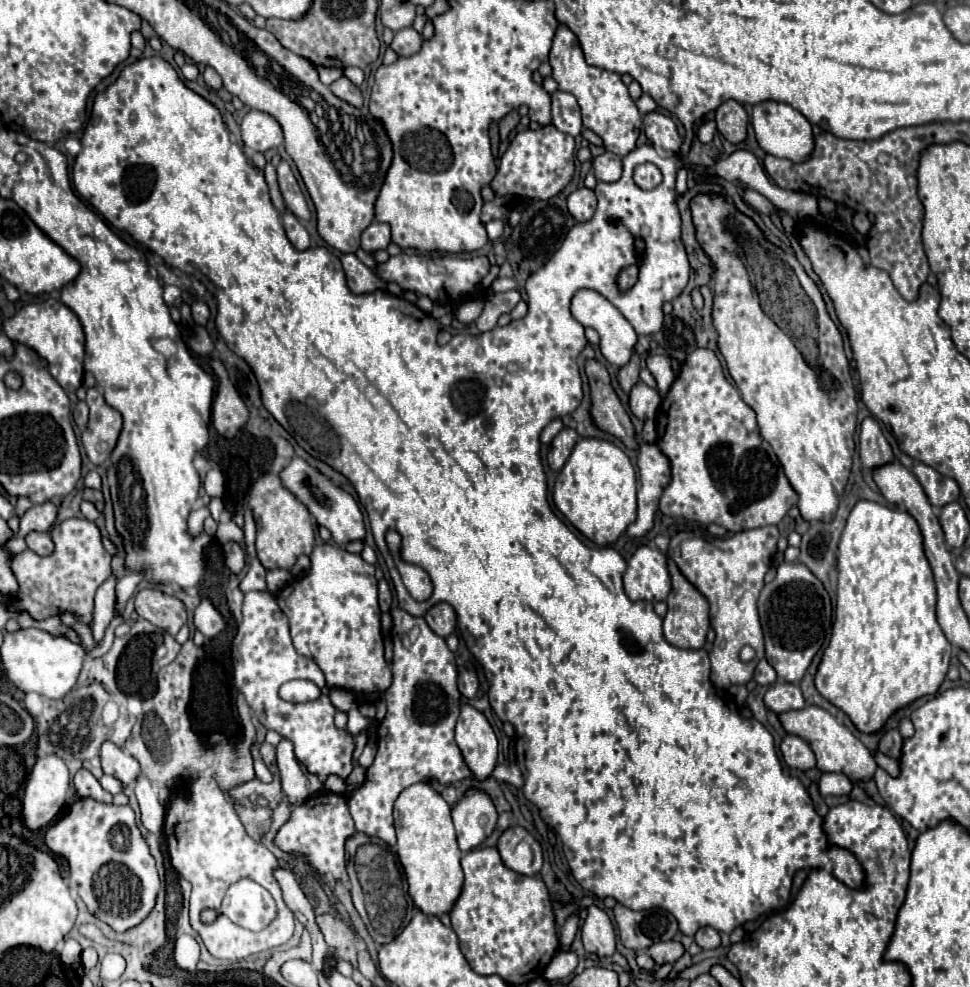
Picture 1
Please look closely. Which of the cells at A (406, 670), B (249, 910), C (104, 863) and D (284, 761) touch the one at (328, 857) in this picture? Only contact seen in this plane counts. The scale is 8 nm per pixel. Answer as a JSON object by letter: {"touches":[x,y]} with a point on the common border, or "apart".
{"A":{"touches":[350,814]},"B":"apart","C":"apart","D":{"touches":[308,798]}}

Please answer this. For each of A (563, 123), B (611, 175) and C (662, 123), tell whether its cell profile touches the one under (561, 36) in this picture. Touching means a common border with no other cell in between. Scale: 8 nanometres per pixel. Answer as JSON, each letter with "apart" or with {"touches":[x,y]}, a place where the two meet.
{"A":{"touches":[576,101]},"B":{"touches":[614,153]},"C":{"touches":[641,122]}}

